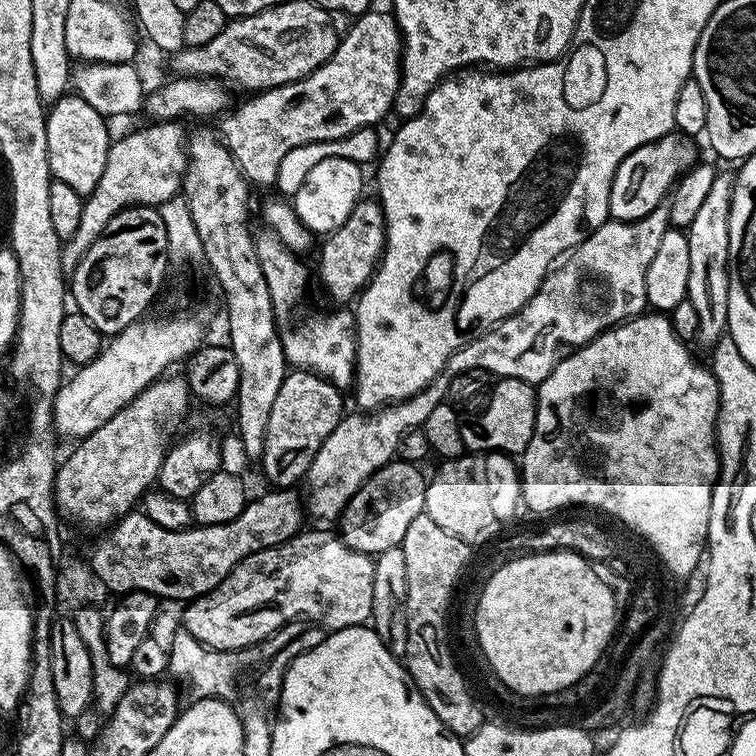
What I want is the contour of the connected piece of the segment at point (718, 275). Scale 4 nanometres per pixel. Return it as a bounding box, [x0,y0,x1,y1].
[686,171,733,346]

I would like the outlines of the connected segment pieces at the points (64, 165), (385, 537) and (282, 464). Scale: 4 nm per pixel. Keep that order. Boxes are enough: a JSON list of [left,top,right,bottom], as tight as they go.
[[46,94,110,197],[338,458,426,554],[264,371,345,490]]

